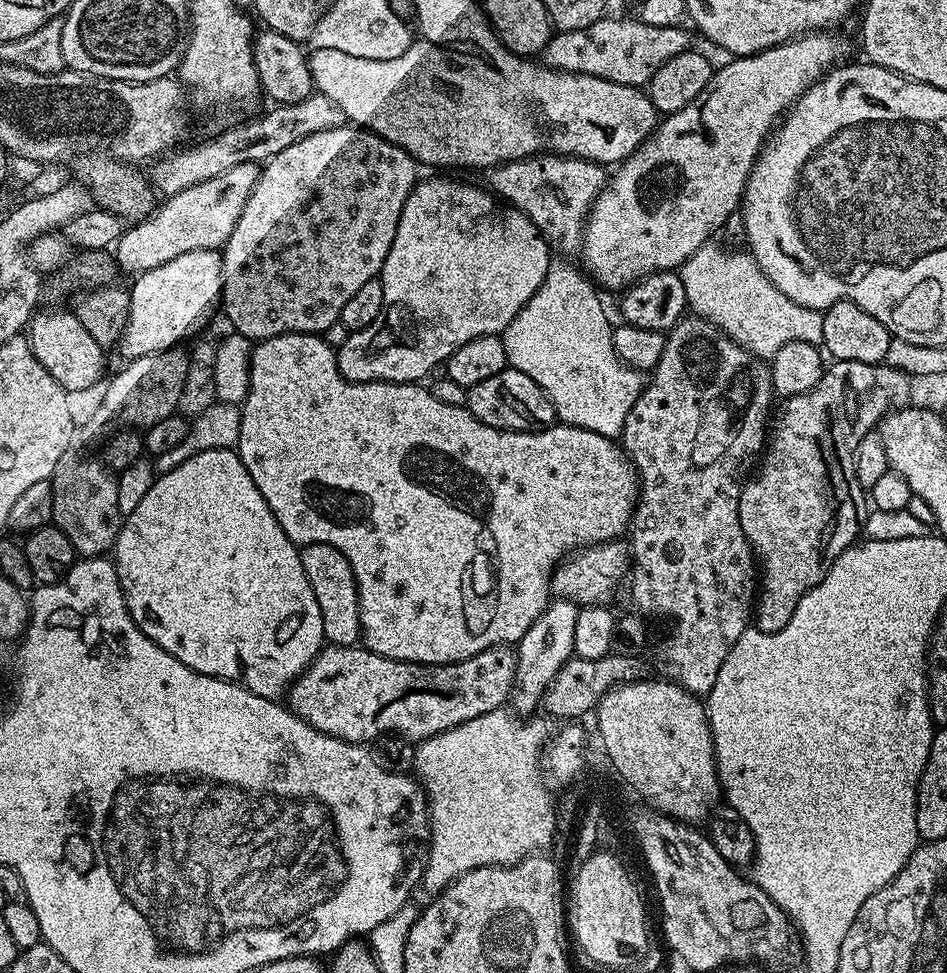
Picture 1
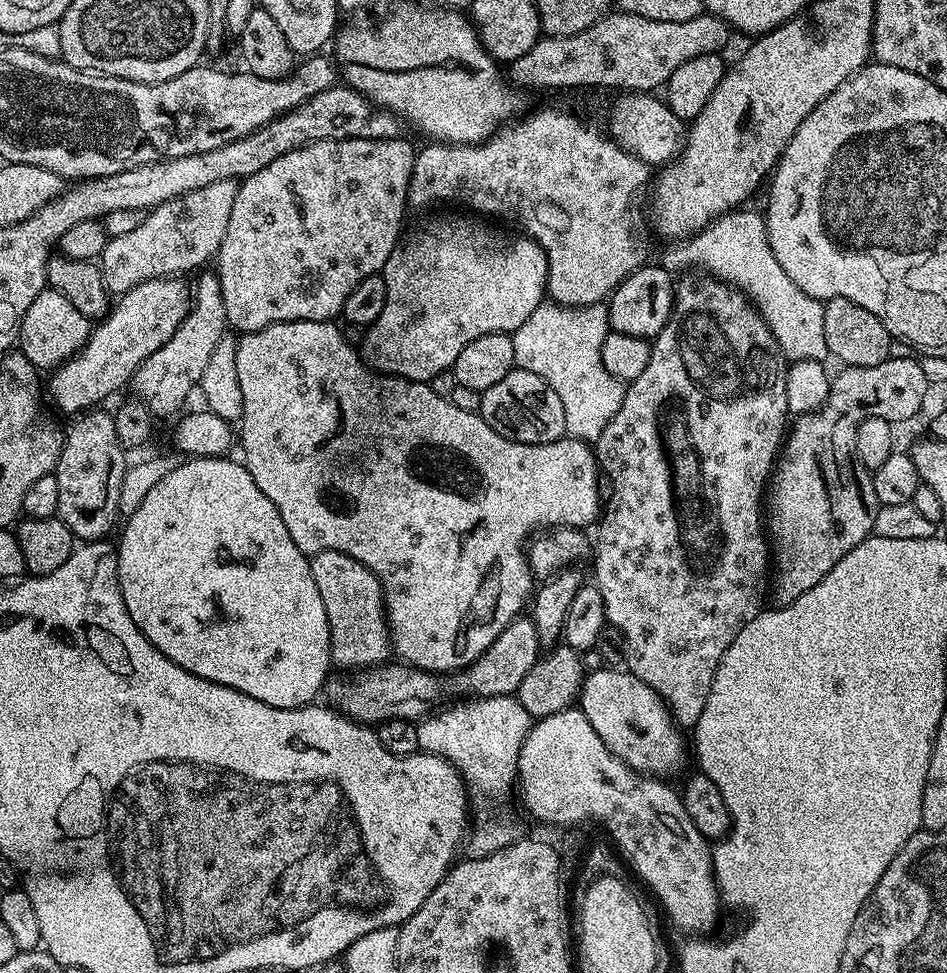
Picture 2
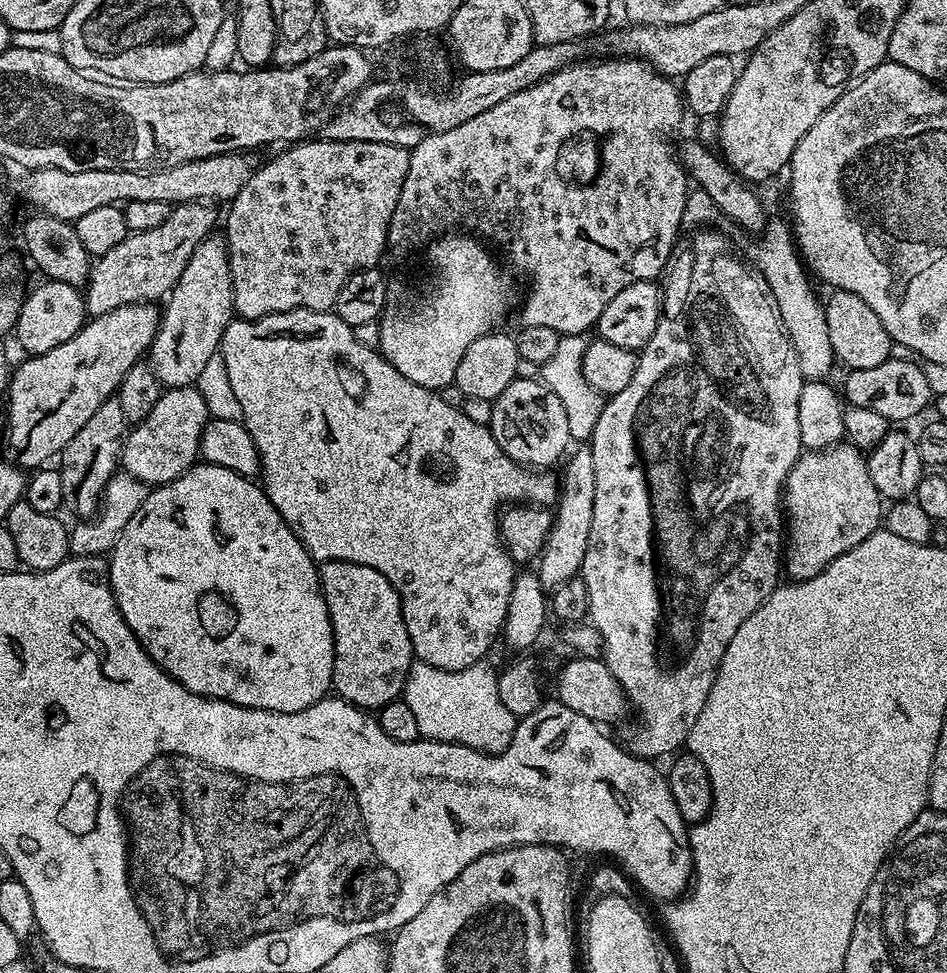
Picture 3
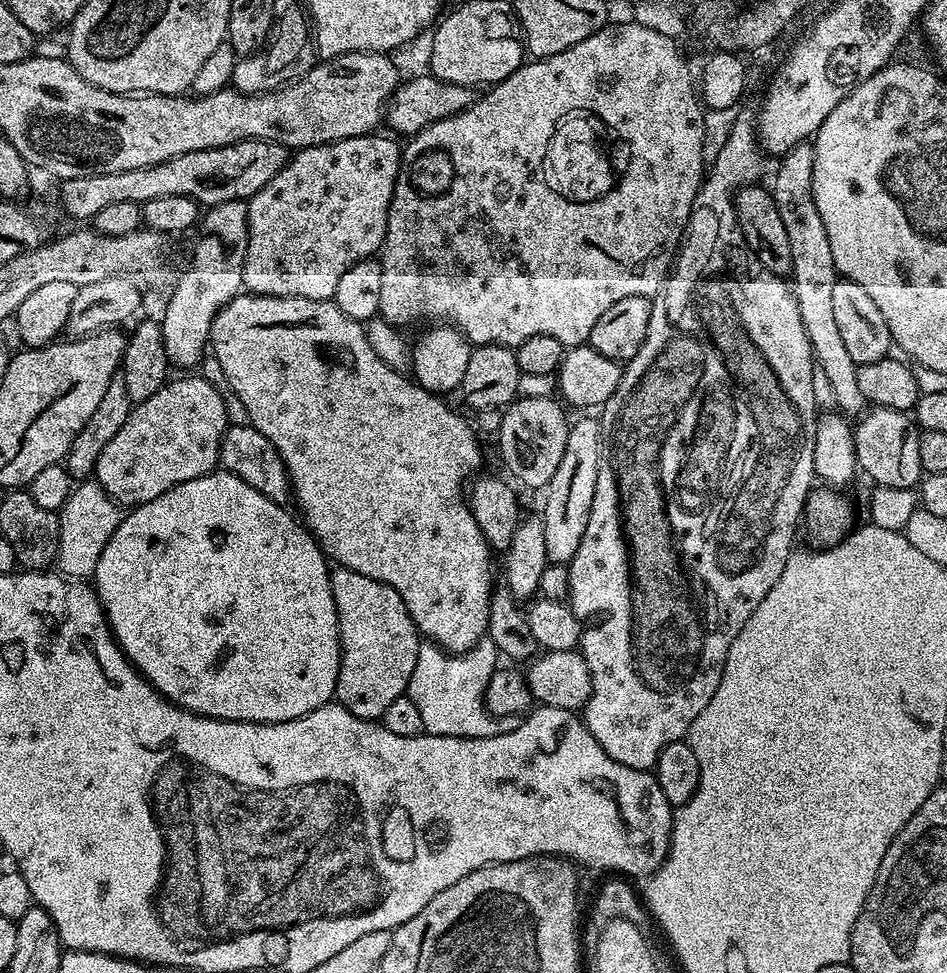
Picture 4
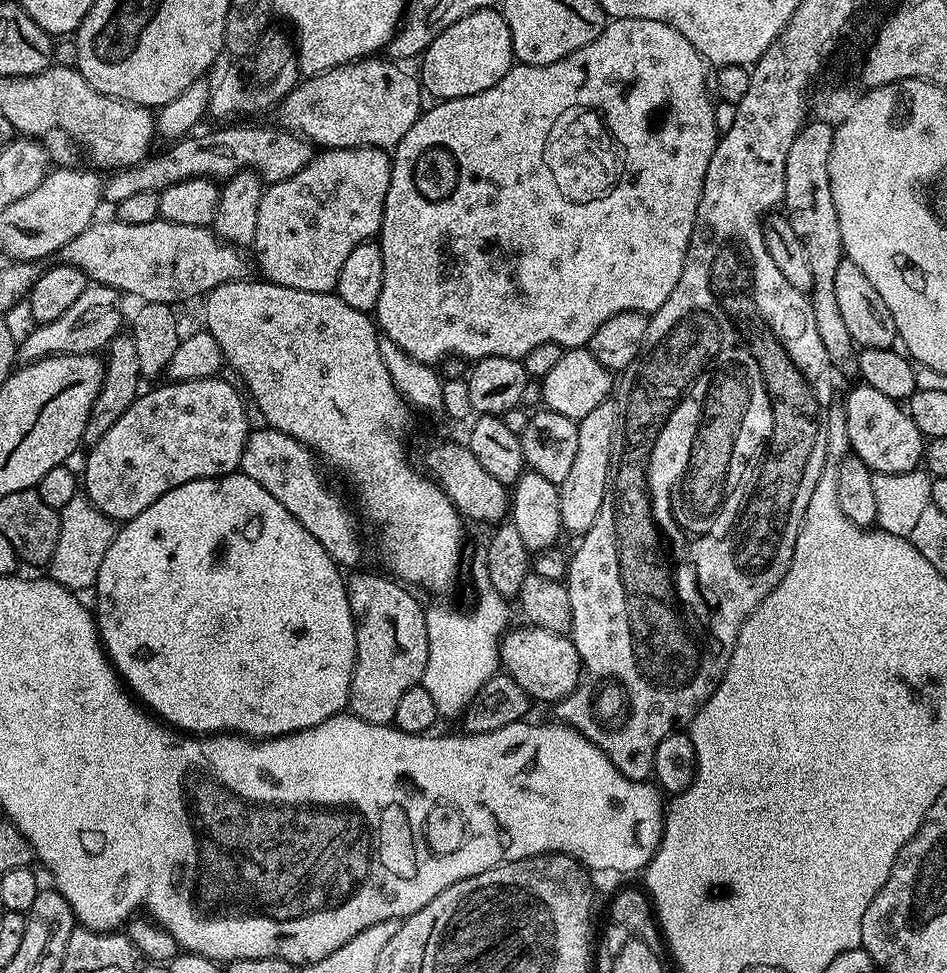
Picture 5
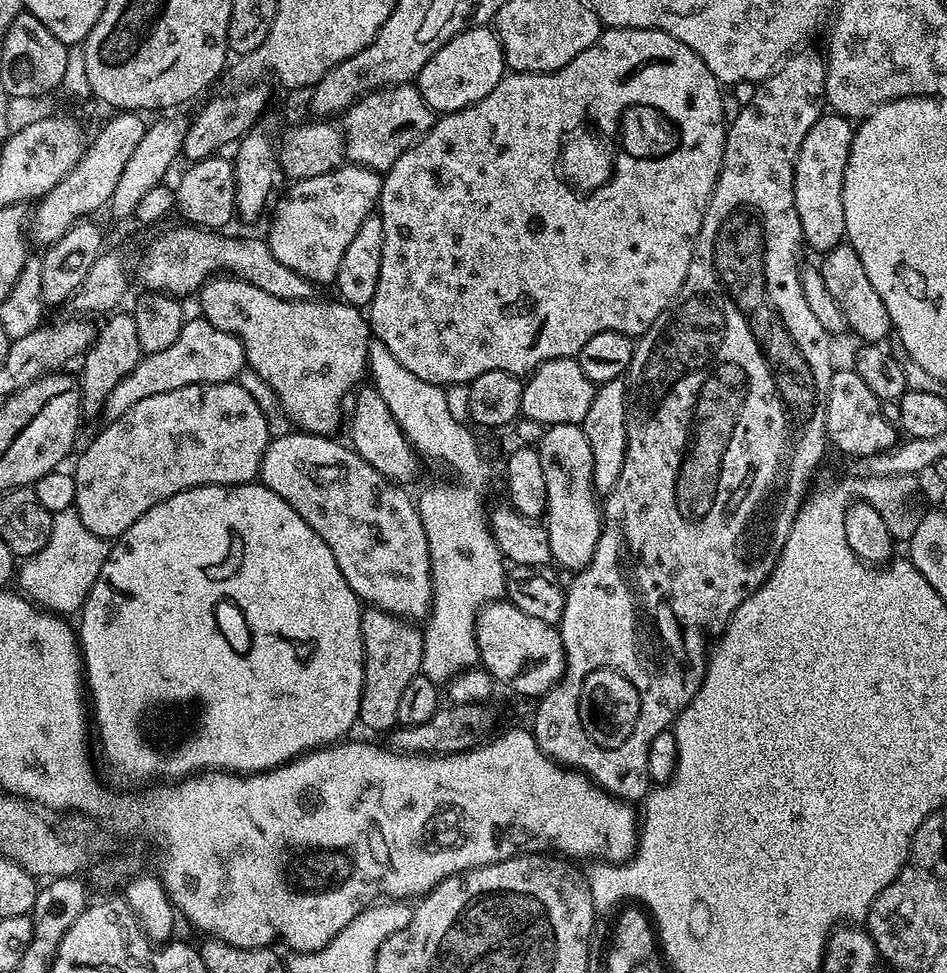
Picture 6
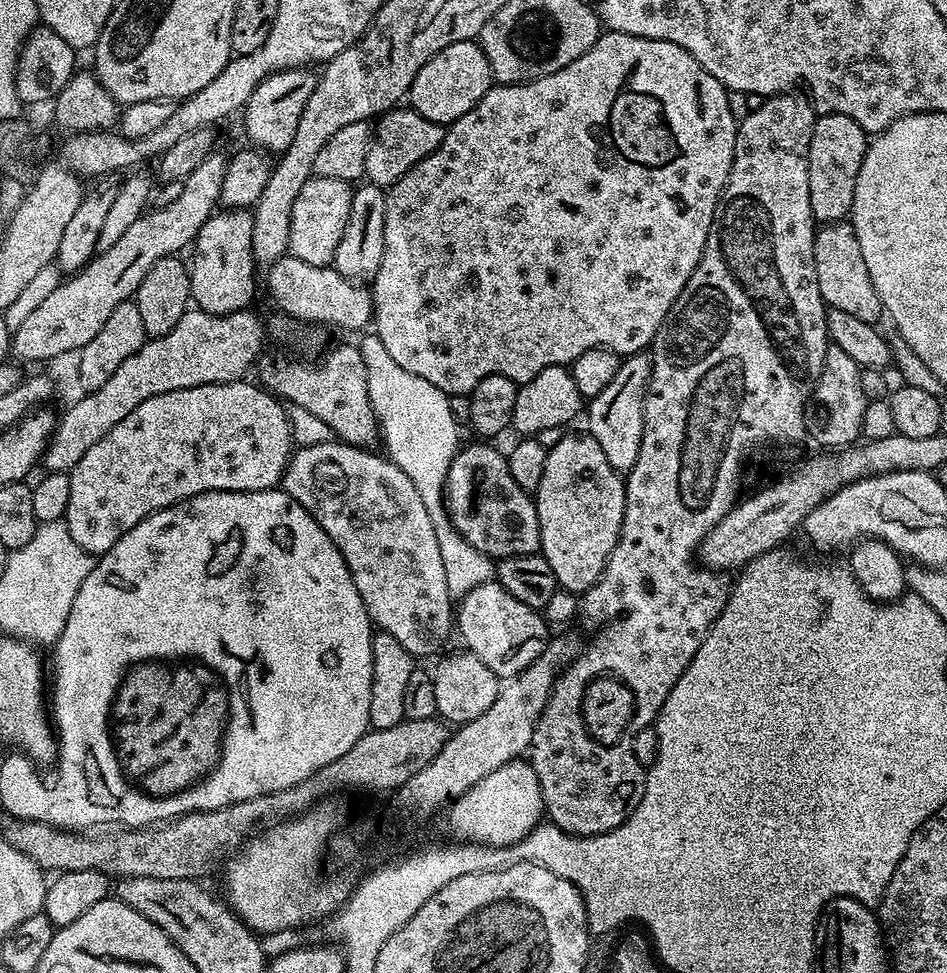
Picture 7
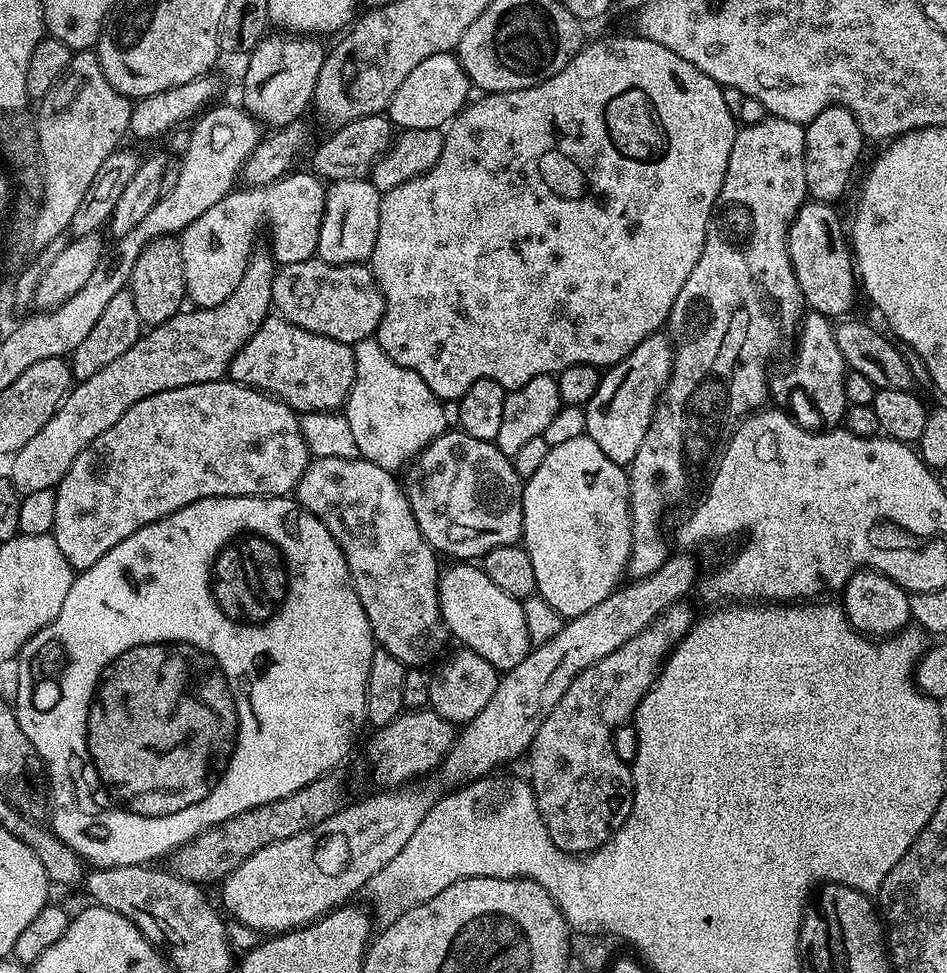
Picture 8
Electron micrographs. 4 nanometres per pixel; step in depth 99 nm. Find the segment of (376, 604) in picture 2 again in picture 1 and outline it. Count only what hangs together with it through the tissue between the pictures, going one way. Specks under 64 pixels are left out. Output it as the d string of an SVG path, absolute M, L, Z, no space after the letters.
M306 544L300 548L302 570L310 578L310 590L318 598L318 610L322 610L322 630L329 645L353 647L361 639L358 586L350 562L334 546L329 544Z

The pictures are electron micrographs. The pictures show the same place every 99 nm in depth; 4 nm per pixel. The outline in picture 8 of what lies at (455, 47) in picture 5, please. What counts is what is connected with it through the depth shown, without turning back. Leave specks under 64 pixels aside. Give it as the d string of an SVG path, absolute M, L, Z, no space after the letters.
M439 52L426 58L426 62L420 62L410 72L410 78L406 78L398 94L394 94L386 115L400 130L417 132L427 128L443 129L455 120L469 103L468 88L470 89L470 81L466 70L460 64L459 55Z

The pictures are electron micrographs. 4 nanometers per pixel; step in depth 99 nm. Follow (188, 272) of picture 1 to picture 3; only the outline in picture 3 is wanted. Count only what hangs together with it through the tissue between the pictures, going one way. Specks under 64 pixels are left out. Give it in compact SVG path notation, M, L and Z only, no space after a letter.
M152 302L118 306L101 316L93 316L62 346L46 350L46 354L28 356L20 365L15 365L11 373L6 393L8 400L8 417L4 420L4 440L8 443L7 459L21 470L35 470L47 465L51 458L59 457L64 447L86 426L86 421L94 415L94 410L102 402L113 399L122 378L130 366L141 363L140 356L152 347L152 339L160 329L161 309Z

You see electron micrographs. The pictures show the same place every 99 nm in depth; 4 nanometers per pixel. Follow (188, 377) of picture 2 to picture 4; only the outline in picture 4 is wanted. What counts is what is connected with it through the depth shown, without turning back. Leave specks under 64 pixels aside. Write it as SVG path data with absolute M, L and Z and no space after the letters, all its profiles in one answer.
M231 200L221 204L211 205L203 213L202 228L208 236L204 236L196 244L192 252L192 265L180 276L176 289L168 296L168 305L164 308L164 317L159 317L158 323L162 330L162 342L168 355L169 365L176 364L180 370L192 370L204 360L206 349L210 344L212 323L218 310L231 302L235 296L241 295L244 288L244 255L248 245L248 206L245 201Z

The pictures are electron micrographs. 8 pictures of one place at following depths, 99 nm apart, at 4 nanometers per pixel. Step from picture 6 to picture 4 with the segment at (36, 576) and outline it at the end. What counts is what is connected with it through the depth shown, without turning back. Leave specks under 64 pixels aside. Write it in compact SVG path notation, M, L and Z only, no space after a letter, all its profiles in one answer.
M84 478L73 487L58 515L60 537L55 567L68 578L91 577L98 566L98 558L102 558L102 550L106 550L106 542L110 542L114 530L118 530L122 519L121 505L108 496L95 479Z

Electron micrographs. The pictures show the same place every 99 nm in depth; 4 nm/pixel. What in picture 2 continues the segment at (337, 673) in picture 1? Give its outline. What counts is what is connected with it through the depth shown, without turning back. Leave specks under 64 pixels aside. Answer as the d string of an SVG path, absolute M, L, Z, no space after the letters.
M517 618L490 642L481 656L469 664L466 670L457 670L451 674L423 672L403 662L389 663L387 666L365 668L357 671L353 680L329 679L326 684L327 703L335 706L351 720L369 726L375 726L382 720L402 718L419 721L433 710L439 709L455 692L464 692L469 697L511 696L522 686L522 678L530 674L530 666L542 655L542 645L538 630L530 618Z

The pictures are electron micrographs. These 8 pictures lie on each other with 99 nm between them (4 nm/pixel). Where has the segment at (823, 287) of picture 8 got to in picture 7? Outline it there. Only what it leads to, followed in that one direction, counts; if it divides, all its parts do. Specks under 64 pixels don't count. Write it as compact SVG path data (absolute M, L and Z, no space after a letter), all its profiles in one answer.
M851 223L825 224L817 231L814 240L814 262L818 274L818 290L825 305L834 310L843 310L862 318L862 322L876 324L882 316L882 305L874 282L870 282L870 270L862 258L862 246L858 244L856 231Z

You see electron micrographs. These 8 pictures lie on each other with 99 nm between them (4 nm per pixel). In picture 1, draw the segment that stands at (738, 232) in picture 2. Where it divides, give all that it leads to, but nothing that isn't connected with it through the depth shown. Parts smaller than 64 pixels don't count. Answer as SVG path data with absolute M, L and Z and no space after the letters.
M714 242L704 244L678 270L683 280L683 289L686 290L688 308L693 315L706 317L712 324L723 329L732 340L763 360L771 359L782 345L789 342L810 342L817 346L823 343L822 314L817 309L799 306L783 294L782 290L778 290L758 266L751 253L728 252L715 244Z

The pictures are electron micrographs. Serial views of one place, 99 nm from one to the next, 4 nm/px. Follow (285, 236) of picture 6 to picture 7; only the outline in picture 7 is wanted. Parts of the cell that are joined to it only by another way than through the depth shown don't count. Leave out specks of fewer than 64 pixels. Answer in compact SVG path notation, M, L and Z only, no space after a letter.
M313 175L306 186L302 186L298 198L294 198L294 210L290 214L288 252L302 258L302 262L310 262L310 266L329 267L338 250L338 242L342 242L346 218L350 218L353 191L353 185L349 181Z

